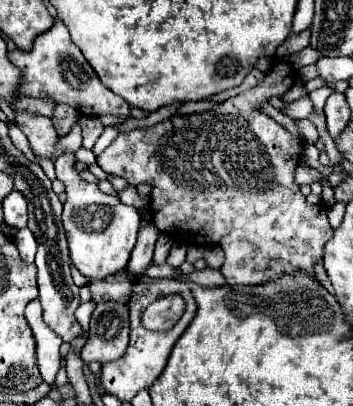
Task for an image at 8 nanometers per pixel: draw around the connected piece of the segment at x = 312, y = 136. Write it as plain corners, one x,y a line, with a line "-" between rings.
296,120
296,128
306,144
314,144
318,140
318,130
314,124
310,124
310,120

